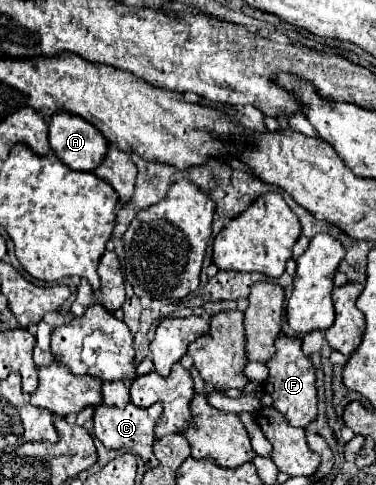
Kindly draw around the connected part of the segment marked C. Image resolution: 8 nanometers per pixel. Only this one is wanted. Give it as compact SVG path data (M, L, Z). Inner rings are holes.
M127 403L125 407L107 407L107 405L97 405L95 415L93 415L93 433L95 437L107 447L107 449L117 449L117 451L129 451L137 457L143 459L147 467L155 467L157 459L153 457L153 427L157 423L157 417L161 413L161 405L151 405L151 407L135 407Z

